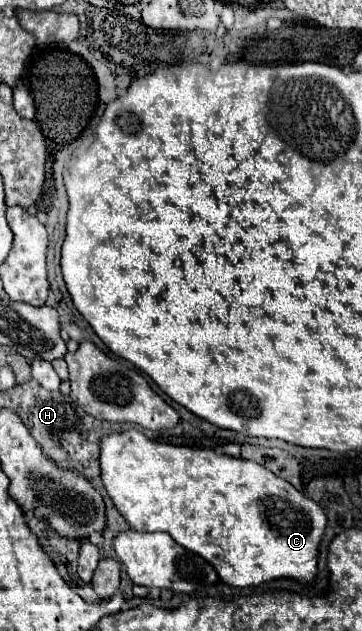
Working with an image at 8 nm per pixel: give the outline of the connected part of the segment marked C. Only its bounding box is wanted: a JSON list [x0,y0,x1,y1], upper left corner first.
[100,429,328,587]

